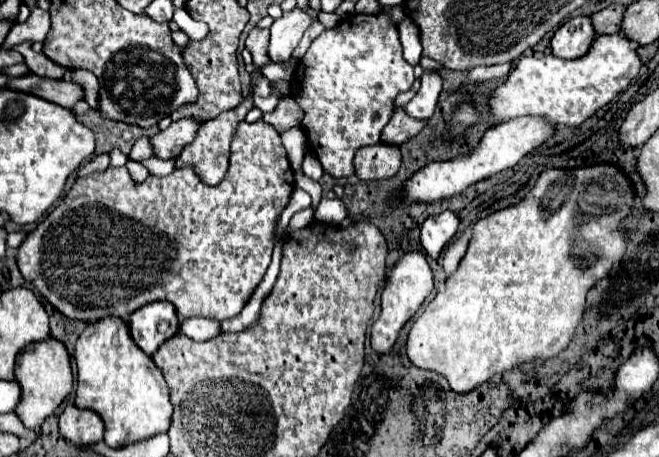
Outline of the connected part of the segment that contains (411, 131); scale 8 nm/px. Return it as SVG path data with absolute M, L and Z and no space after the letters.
M403 107L395 109L391 121L385 125L381 141L391 143L391 145L401 145L403 141L415 137L423 127L427 125L427 121L417 121L415 117L409 117Z

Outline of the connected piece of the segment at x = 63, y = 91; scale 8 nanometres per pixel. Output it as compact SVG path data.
M25 75L19 79L11 79L7 83L9 89L19 89L25 93L39 95L47 101L53 101L61 107L71 109L77 101L83 101L83 89L75 81L63 81L63 79L51 79L51 77L39 77L39 75Z

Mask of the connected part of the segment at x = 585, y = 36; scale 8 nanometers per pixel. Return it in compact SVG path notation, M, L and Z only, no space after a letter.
M575 17L555 31L551 39L551 51L555 57L561 59L577 59L589 51L593 39L595 39L595 31L591 19Z

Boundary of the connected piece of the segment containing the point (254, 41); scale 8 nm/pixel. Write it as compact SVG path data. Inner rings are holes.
M253 29L247 37L247 49L253 55L253 63L255 63L255 71L251 73L251 79L257 81L257 77L261 77L261 67L267 65L271 59L267 55L267 47L269 47L269 29Z

